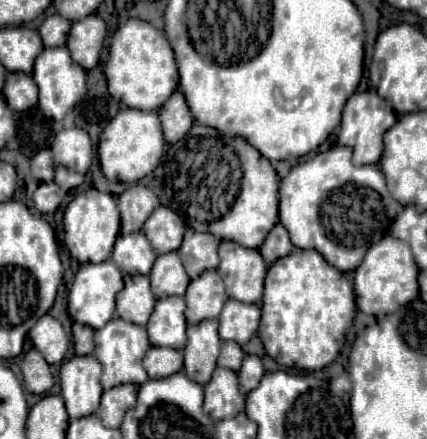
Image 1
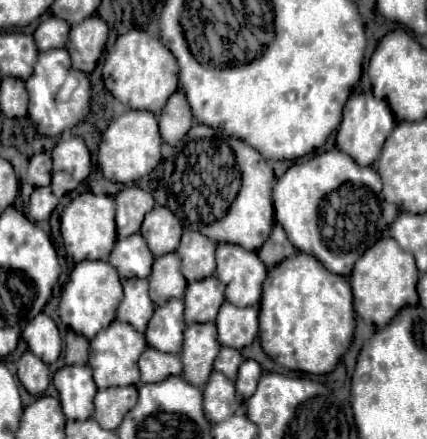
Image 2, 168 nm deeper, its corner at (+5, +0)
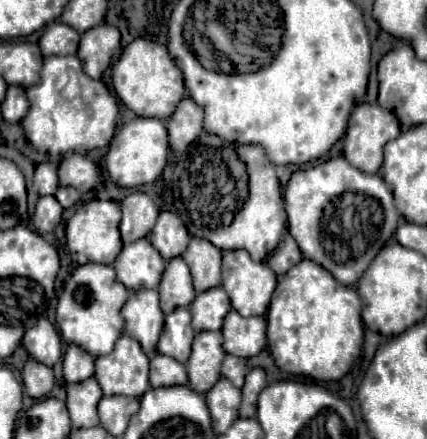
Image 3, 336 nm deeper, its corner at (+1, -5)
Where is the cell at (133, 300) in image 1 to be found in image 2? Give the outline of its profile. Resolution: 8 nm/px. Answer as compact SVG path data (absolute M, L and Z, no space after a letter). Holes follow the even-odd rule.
M125 279L123 281L125 297L117 307L117 321L129 323L137 331L145 331L147 323L155 311L153 301L149 299L149 281L147 279Z

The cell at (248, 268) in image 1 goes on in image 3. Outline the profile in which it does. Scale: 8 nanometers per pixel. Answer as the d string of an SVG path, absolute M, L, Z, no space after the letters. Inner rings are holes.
M245 250L223 252L221 276L223 276L223 288L225 292L229 292L229 300L241 316L261 316L267 312L271 294L275 290L275 276L265 262L253 262Z

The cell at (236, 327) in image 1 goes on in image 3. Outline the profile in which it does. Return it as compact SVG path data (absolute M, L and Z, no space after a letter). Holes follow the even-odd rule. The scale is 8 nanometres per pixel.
M229 310L223 324L223 348L227 354L251 358L265 348L265 326L267 320L263 316L243 318L237 310Z

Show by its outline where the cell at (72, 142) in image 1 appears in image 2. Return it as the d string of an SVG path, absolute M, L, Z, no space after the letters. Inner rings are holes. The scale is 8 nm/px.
M63 137L53 149L53 171L67 171L77 181L91 173L91 155L81 137Z

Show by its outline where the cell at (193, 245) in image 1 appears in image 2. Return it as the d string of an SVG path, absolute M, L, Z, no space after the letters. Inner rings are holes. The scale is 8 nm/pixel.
M185 231L183 233L177 255L181 257L181 269L183 269L183 275L189 283L191 281L203 281L215 273L215 247L217 245L211 239L207 239L205 235L201 235L197 231Z

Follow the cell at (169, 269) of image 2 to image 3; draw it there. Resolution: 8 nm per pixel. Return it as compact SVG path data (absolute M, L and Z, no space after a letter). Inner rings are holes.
M169 260L165 268L165 276L161 278L159 284L159 296L161 296L161 310L165 314L173 312L177 306L189 306L195 298L191 276L189 276L189 266L185 260Z

